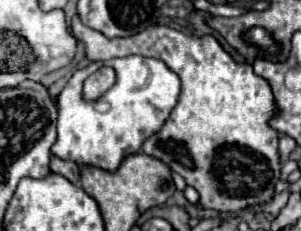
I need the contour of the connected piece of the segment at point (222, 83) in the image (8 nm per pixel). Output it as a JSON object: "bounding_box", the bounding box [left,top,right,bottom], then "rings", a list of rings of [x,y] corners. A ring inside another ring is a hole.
{"bounding_box":[71,16,281,214],"rings":[[[73,16],[71,20],[71,30],[75,30],[75,38],[81,40],[85,44],[85,50],[87,50],[87,58],[89,60],[111,60],[111,58],[121,58],[121,56],[131,56],[131,54],[139,54],[139,56],[151,56],[151,58],[159,58],[163,60],[177,76],[179,80],[183,82],[181,86],[181,96],[179,96],[179,104],[175,106],[175,110],[171,112],[171,118],[167,120],[167,124],[163,126],[163,130],[159,134],[153,134],[145,144],[143,144],[143,152],[149,154],[149,156],[155,156],[157,160],[165,162],[173,172],[181,174],[185,178],[185,182],[189,186],[193,186],[197,192],[199,192],[199,202],[197,206],[199,208],[211,208],[211,210],[217,210],[219,214],[237,214],[241,210],[247,210],[249,206],[255,206],[255,204],[263,204],[263,202],[271,202],[275,198],[275,184],[281,182],[281,156],[279,156],[279,132],[269,124],[273,118],[279,116],[279,108],[273,100],[273,92],[271,92],[271,86],[267,80],[259,78],[253,68],[249,64],[235,64],[235,60],[223,50],[223,46],[213,38],[213,36],[203,36],[203,38],[195,38],[195,36],[187,36],[183,34],[181,30],[173,30],[169,26],[153,26],[153,28],[147,28],[139,34],[133,34],[133,36],[127,36],[127,38],[107,38],[103,36],[101,32],[95,32],[91,28],[87,28],[85,24],[81,24],[79,16]]]}

